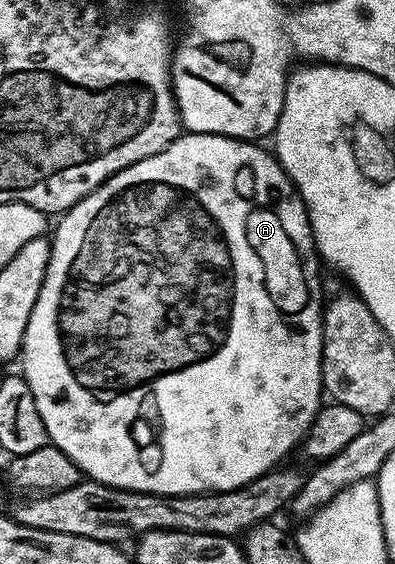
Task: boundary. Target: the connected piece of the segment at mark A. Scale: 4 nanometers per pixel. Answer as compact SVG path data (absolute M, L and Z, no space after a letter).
M184 132L184 133L181 133L181 135L180 135L180 137L178 137L178 138L175 138L175 139L174 139L174 141L172 141L172 142L171 142L171 143L170 143L170 145L169 145L169 146L167 146L167 148L165 148L165 150L163 150L163 151L162 151L162 152L158 152L158 153L157 153L157 154L155 154L155 155L154 155L154 156L150 156L150 157L149 157L149 158L147 158L147 159L146 159L146 160L138 160L138 161L137 161L137 162L135 162L135 163L134 163L134 164L130 164L130 165L129 165L129 166L127 166L127 167L126 167L126 168L122 168L122 169L121 169L121 170L120 170L120 171L118 171L118 172L117 172L117 174L115 174L115 175L114 175L114 176L110 176L110 177L109 177L109 178L107 178L107 179L106 179L106 181L104 181L104 183L102 183L102 185L100 185L100 186L99 186L99 188L97 188L97 190L95 190L95 191L94 191L94 192L90 192L90 193L89 193L89 194L87 194L87 195L86 195L86 197L85 197L85 198L83 198L83 199L82 199L82 200L78 200L78 204L74 204L74 205L73 205L73 206L71 206L71 207L70 207L70 209L68 209L68 210L66 210L66 211L64 211L64 213L63 213L63 215L62 215L62 217L61 217L61 218L60 218L60 219L59 219L59 221L57 221L57 222L60 222L60 223L58 223L58 224L57 224L57 226L56 226L56 235L54 235L54 236L53 236L53 235L51 235L51 238L50 238L50 241L51 241L51 244L52 244L52 255L51 255L51 256L50 256L50 260L49 260L49 261L48 261L48 267L47 267L47 268L46 268L46 276L45 276L45 277L44 277L44 283L43 283L43 284L42 284L42 288L41 288L41 289L40 289L40 291L39 291L39 292L38 292L38 300L37 300L37 301L36 301L36 303L35 303L35 304L34 304L34 308L33 308L33 309L32 309L32 311L31 311L31 312L30 312L30 320L29 320L29 321L28 321L28 327L27 327L27 328L26 328L26 332L25 332L25 333L24 333L24 345L23 345L23 347L22 347L22 359L23 359L23 358L24 358L24 370L23 370L23 369L22 369L22 376L23 376L23 377L24 377L24 378L25 378L25 379L26 379L26 380L27 380L27 381L28 381L28 383L29 383L29 384L30 384L30 392L34 392L34 404L38 404L38 416L42 416L42 424L46 424L46 432L47 432L47 433L48 433L48 441L49 441L49 443L51 443L51 445L54 445L54 446L57 446L57 447L58 447L58 448L59 448L59 450L61 450L61 451L62 451L62 452L66 452L66 456L70 456L70 460L74 460L74 464L78 464L78 468L79 468L79 469L80 469L80 472L81 472L81 475L83 475L83 477L84 477L84 478L85 478L85 479L88 479L88 480L91 480L91 481L93 481L93 482L101 482L101 483L102 483L102 484L106 484L106 485L107 485L107 486L113 486L113 487L114 487L114 488L118 488L118 489L119 489L119 490L133 490L133 491L134 491L134 492L142 492L142 493L143 493L143 494L221 494L221 493L222 493L222 492L230 492L230 491L231 491L231 490L237 490L237 489L238 489L238 488L242 488L242 487L243 487L243 486L245 486L245 485L246 485L246 484L250 484L250 480L254 480L254 479L255 479L255 478L257 478L257 477L258 477L258 476L262 476L262 475L263 475L263 474L267 474L267 473L268 473L268 471L269 471L269 470L271 470L271 469L273 469L273 468L276 468L276 467L279 467L279 466L280 466L280 465L281 465L281 463L283 463L283 462L280 462L280 461L282 461L282 460L283 460L283 458L284 458L284 457L286 457L286 456L287 456L287 454L288 454L288 453L290 453L290 452L291 452L291 450L292 450L292 449L294 449L294 448L295 448L295 446L296 446L296 449L297 449L297 447L299 447L299 446L300 446L300 445L301 445L301 443L303 443L303 441L304 441L304 435L305 435L305 434L307 434L307 433L308 433L308 429L309 429L309 428L310 428L310 424L311 424L311 423L312 423L312 422L313 422L313 420L314 420L314 419L315 419L315 418L316 418L316 411L317 411L317 410L319 410L319 409L320 409L320 407L321 407L321 405L322 405L322 383L321 383L321 381L320 381L320 353L321 353L321 352L322 352L322 344L323 344L323 343L324 343L324 324L323 324L323 321L322 321L322 301L321 301L321 302L320 302L320 266L321 266L321 267L322 267L322 262L321 262L321 259L320 259L320 258L319 258L319 257L318 257L318 255L317 255L317 252L316 252L316 242L315 242L315 240L314 240L314 239L312 239L312 225L311 225L311 224L310 224L310 220L309 220L309 219L308 219L308 213L307 213L307 212L306 212L306 208L305 208L305 207L304 207L304 202L303 202L303 200L301 200L301 198L300 198L300 194L299 194L299 192L298 192L298 191L297 191L297 190L296 190L296 188L295 188L295 186L293 186L293 185L292 185L292 181L291 181L291 180L290 180L290 179L288 179L288 173L286 173L286 171L285 171L285 170L283 170L283 168L281 168L281 167L280 167L280 162L279 162L279 161L278 161L278 159L276 159L276 155L275 155L275 153L272 153L272 152L269 152L269 151L268 151L268 154L267 154L267 152L266 152L266 151L264 151L264 150L263 150L263 148L262 148L262 147L260 147L260 144L257 144L257 143L256 143L256 142L255 142L255 141L252 141L252 140L245 140L245 139L242 139L242 138L228 138L228 137L227 137L227 136L226 136L226 135L224 135L224 134L193 134L193 133L191 133L191 132Z

